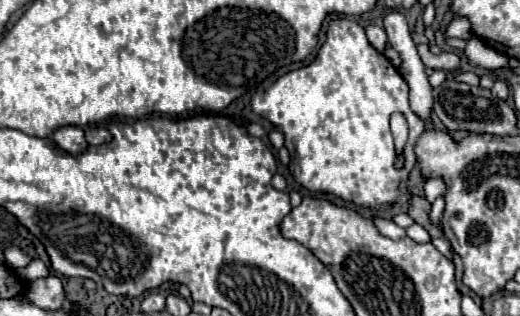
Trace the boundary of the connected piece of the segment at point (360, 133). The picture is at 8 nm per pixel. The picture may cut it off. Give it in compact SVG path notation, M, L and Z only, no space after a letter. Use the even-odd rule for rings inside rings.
M332 20L328 26L326 42L322 44L316 60L310 66L298 68L294 72L278 78L268 90L252 96L252 110L262 118L270 120L284 132L286 146L294 154L290 162L292 176L310 192L332 192L334 196L354 202L366 208L388 208L398 196L398 182L408 178L410 170L416 166L414 142L426 128L424 120L412 112L408 102L408 86L400 72L386 60L384 54L374 50L366 38L366 30L356 20ZM400 110L410 128L408 142L402 150L404 166L396 166L398 152L394 148L394 138L388 126L390 114Z

